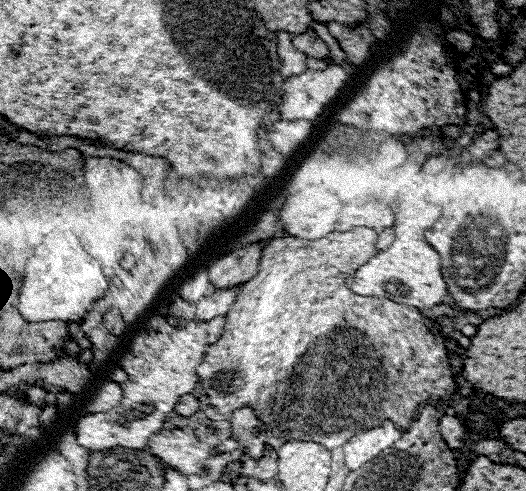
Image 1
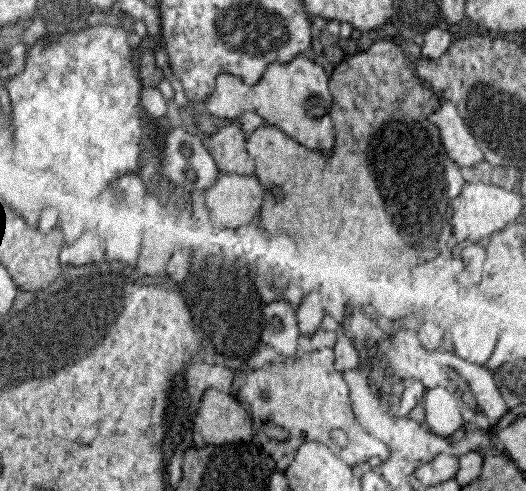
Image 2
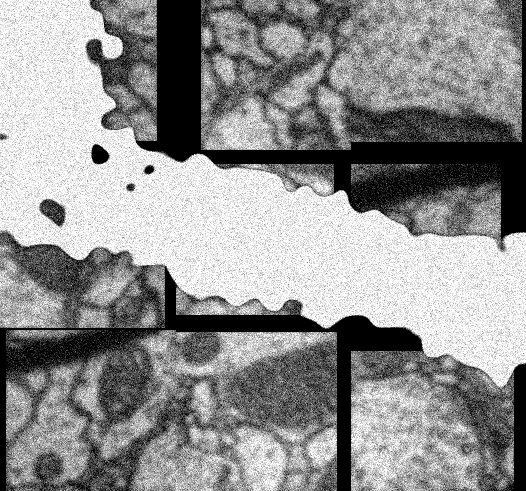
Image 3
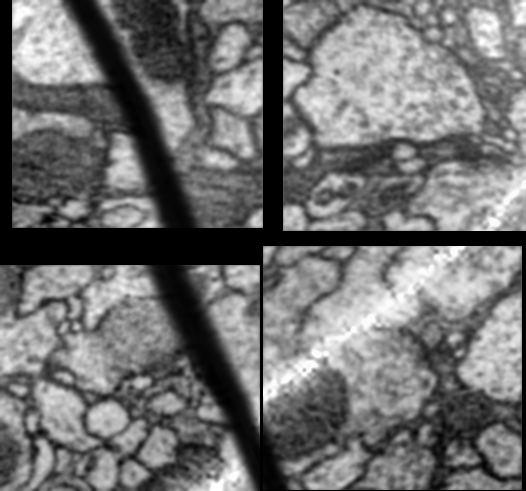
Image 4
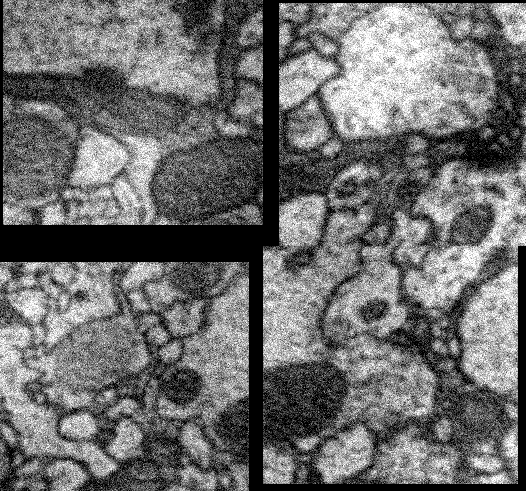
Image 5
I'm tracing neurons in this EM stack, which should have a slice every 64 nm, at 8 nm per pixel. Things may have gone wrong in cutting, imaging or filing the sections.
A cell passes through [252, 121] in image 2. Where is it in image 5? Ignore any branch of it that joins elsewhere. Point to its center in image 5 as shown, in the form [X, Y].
[378, 235]

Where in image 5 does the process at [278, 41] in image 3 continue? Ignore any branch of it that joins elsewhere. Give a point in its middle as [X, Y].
[78, 426]

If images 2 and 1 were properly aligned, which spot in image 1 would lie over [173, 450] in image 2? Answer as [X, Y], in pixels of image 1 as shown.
[74, 139]

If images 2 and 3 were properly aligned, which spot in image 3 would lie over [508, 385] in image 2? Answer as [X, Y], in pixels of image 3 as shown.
[310, 111]

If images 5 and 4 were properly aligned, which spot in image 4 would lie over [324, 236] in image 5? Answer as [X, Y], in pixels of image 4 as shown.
[272, 251]

